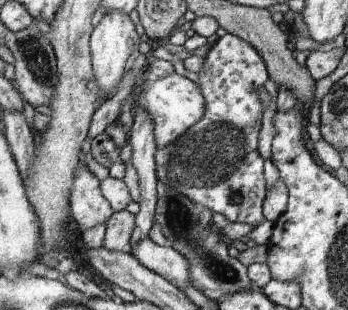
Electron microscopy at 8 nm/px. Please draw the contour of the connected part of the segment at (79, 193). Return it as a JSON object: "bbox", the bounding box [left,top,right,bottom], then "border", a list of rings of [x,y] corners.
{"bbox":[72,164,114,233],"border":[[[81,164],[80,171],[75,173],[72,189],[73,224],[79,233],[94,225],[106,223],[114,212],[100,185],[101,181],[89,167]]]}

